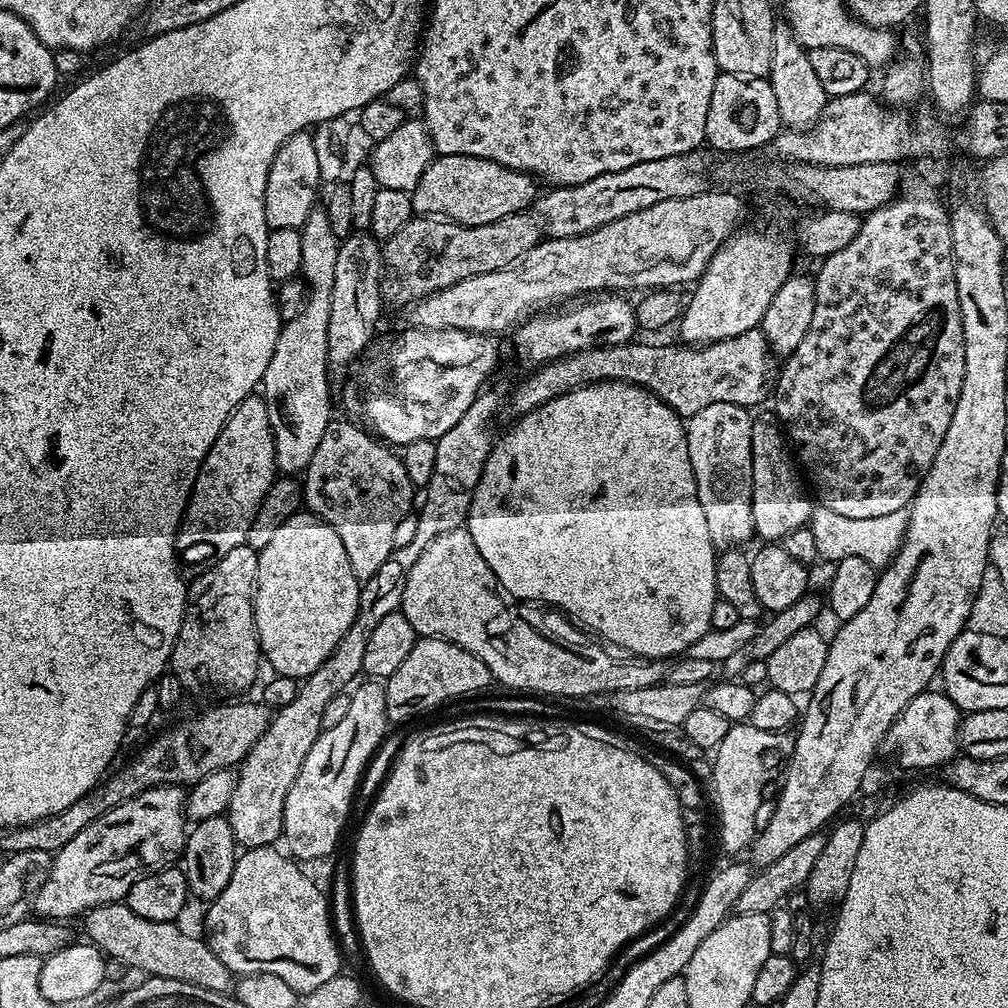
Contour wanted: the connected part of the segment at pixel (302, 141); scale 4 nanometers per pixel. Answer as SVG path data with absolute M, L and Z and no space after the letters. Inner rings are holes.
M298 134L281 149L270 166L266 188L266 222L269 229L292 228L299 230L308 221L308 216L318 204L322 181L318 170L318 154L314 150L312 136Z

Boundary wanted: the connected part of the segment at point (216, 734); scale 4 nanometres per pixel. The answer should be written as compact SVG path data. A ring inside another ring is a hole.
M244 700L241 704L232 704L229 708L220 708L213 716L203 715L198 718L198 740L190 748L192 758L176 760L176 772L166 772L166 784L192 786L197 780L206 778L206 774L214 774L214 770L236 768L248 757L250 750L266 734L274 717L273 709L262 702L251 704Z

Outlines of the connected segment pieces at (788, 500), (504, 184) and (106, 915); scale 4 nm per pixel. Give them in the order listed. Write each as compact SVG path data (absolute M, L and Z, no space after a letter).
M771 411L764 412L761 416L757 415L752 421L752 429L750 430L750 442L752 443L752 527L757 537L761 536L764 542L780 542L785 536L792 531L805 527L812 519L813 501L804 497L804 492L800 489L800 476L802 480L802 472L798 467L797 461L794 459L793 449L790 447L790 441L777 417Z
M439 155L430 171L410 193L412 210L432 218L443 218L457 224L482 226L531 209L538 199L536 184L527 172L503 168L498 162L490 162L473 156Z
M127 903L100 904L83 913L84 932L89 941L99 948L105 957L121 960L129 969L137 968L148 976L161 976L178 982L186 982L198 986L198 982L206 978L206 990L220 993L220 980L229 974L216 972L214 962L204 962L204 947L207 939L191 936L183 932L176 922L150 922L146 918L138 918L129 910Z

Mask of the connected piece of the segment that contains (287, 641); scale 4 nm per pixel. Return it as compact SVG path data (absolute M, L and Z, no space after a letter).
M293 518L278 526L270 542L259 549L256 558L256 582L254 587L254 613L256 637L260 640L263 659L278 676L307 678L330 658L334 646L342 642L342 634L350 630L360 605L362 581L354 574L350 558L346 558L346 546L334 530L315 518Z

